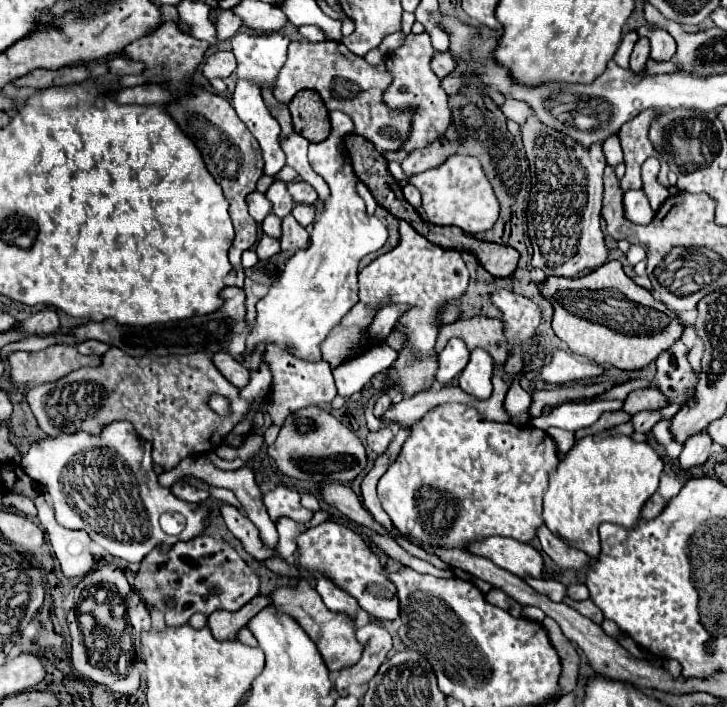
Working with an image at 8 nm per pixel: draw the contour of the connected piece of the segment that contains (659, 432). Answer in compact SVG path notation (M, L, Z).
M661 420L661 422L657 422L655 424L655 428L651 430L651 434L655 436L655 440L659 442L659 444L663 444L663 446L667 446L667 444L671 444L673 442L673 438L671 438L671 432L669 432L669 420Z

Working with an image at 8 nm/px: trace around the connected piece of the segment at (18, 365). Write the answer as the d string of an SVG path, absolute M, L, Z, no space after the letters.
M53 344L41 352L11 352L7 360L11 366L11 384L53 382L83 366L101 364L101 356L83 356L75 346L67 344Z

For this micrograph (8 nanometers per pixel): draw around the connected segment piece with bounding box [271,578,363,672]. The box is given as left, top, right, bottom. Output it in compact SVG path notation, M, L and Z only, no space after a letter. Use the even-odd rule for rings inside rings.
M299 578L299 582L295 586L283 586L283 588L275 590L271 594L271 598L273 598L273 604L275 604L277 610L291 614L303 626L303 630L309 634L309 638L319 648L319 652L321 652L321 656L323 656L323 660L325 660L325 664L327 664L327 668L331 672L339 672L341 668L351 666L361 658L363 646L355 638L355 622L353 622L353 618L347 616L347 614L331 612L323 604L323 600L319 598L317 590L305 578Z

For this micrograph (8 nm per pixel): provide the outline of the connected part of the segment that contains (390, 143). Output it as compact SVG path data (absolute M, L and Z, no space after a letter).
M291 42L289 44L289 56L281 72L277 74L273 96L289 104L291 98L299 90L315 90L321 94L327 110L343 110L351 116L355 122L355 128L359 136L373 142L379 152L395 152L403 148L403 142L407 142L407 134L411 132L411 116L407 110L391 110L383 102L383 90L391 84L391 74L387 74L387 68L383 64L369 66L365 58L351 54L341 42Z

